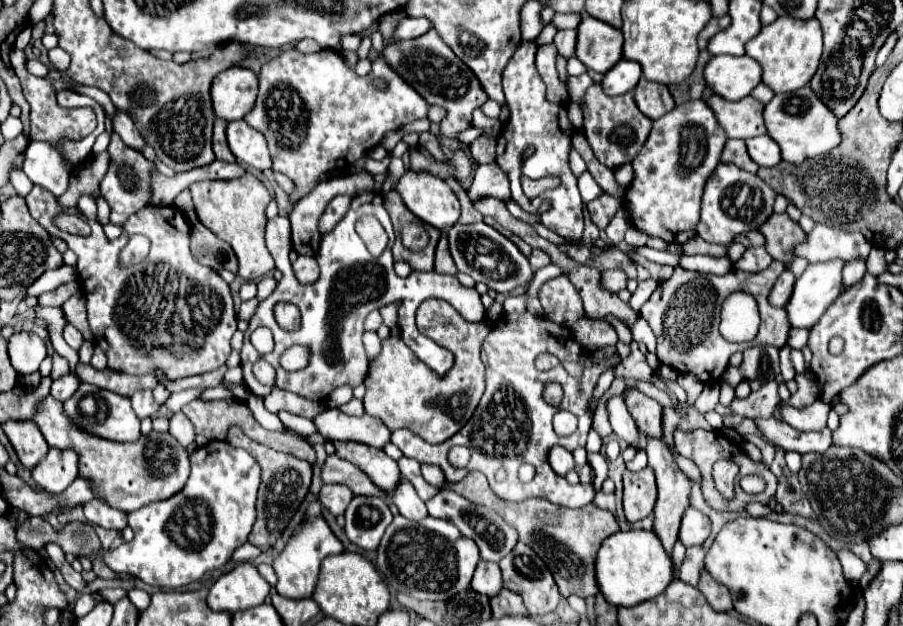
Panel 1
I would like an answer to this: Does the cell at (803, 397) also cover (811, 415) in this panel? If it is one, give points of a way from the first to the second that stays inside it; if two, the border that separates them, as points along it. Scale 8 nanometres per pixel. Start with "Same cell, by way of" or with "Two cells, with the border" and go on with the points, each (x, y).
Two cells, with the border (783, 421), (781, 415), (782, 407), (806, 408), (806, 406), (814, 404), (819, 399)

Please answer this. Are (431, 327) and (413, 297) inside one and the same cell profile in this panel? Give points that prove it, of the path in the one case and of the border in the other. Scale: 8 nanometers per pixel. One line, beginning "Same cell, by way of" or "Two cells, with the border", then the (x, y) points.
Two cells, with the border (448, 350), (434, 342), (434, 340), (430, 340), (427, 336), (419, 333), (416, 324), (416, 312), (420, 304), (429, 299), (442, 299), (451, 306)

